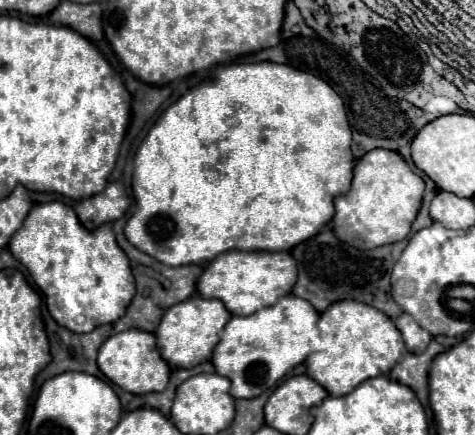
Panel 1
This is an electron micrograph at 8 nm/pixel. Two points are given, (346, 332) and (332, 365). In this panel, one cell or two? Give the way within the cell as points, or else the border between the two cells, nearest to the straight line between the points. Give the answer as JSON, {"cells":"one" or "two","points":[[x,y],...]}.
{"cells":"one","points":[[346,357]]}

